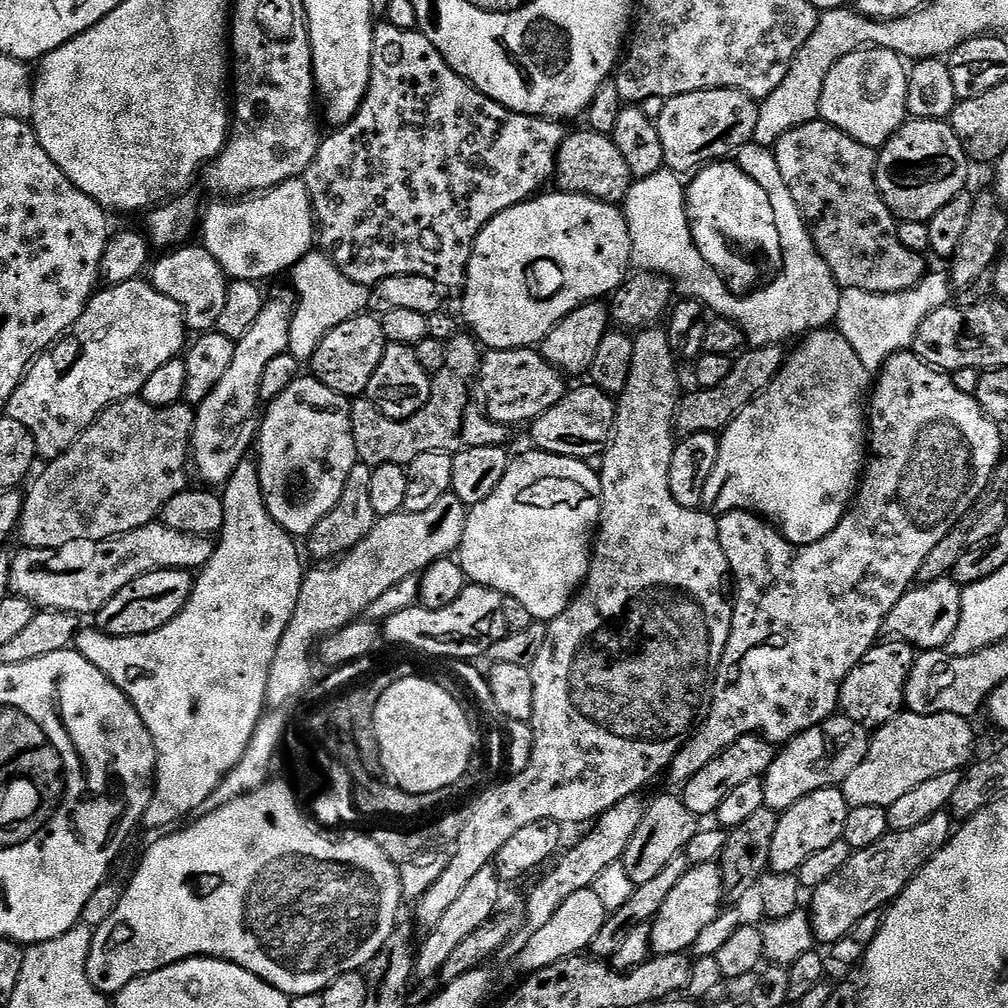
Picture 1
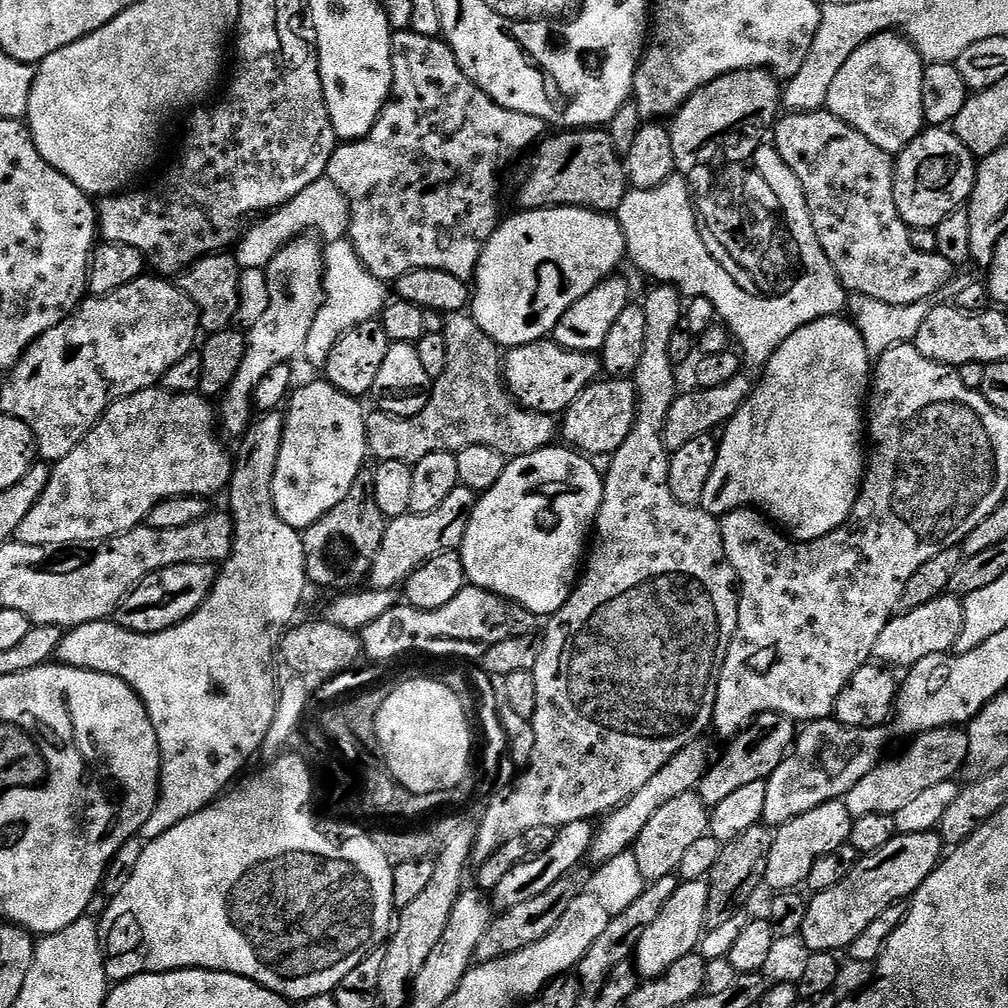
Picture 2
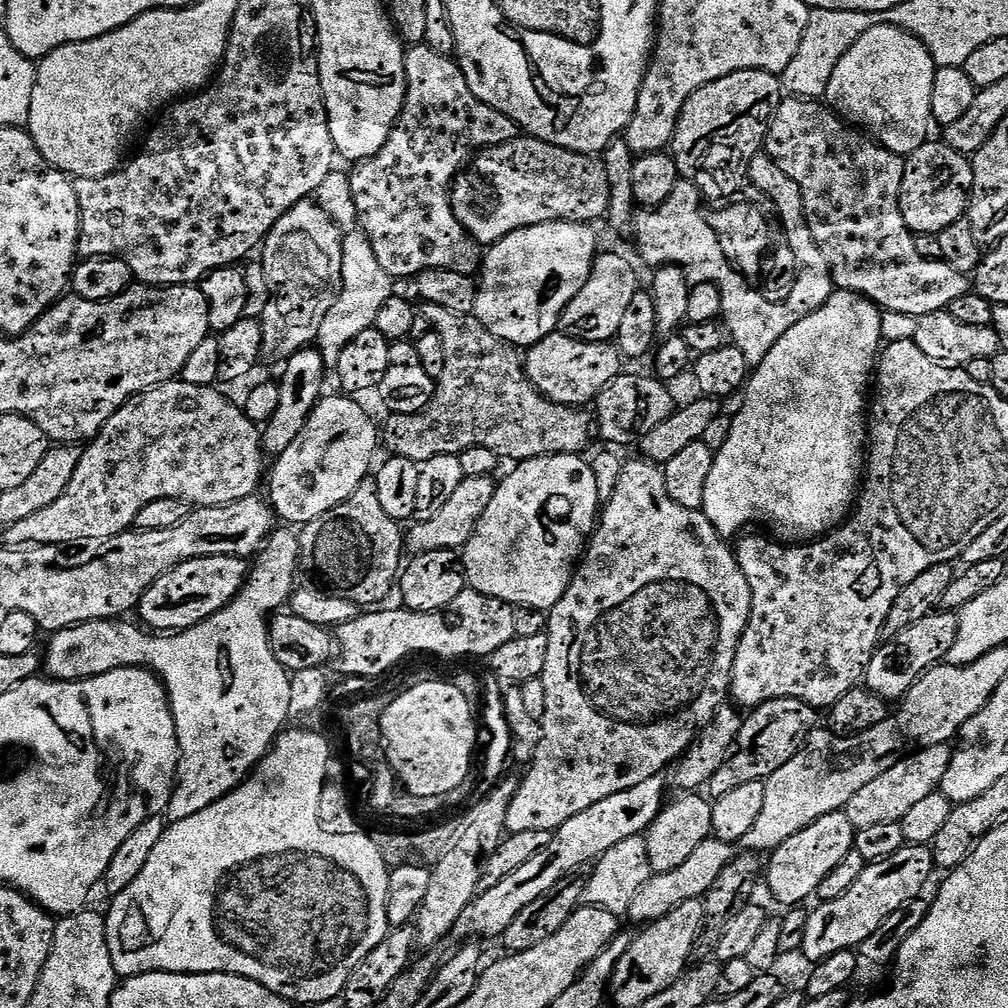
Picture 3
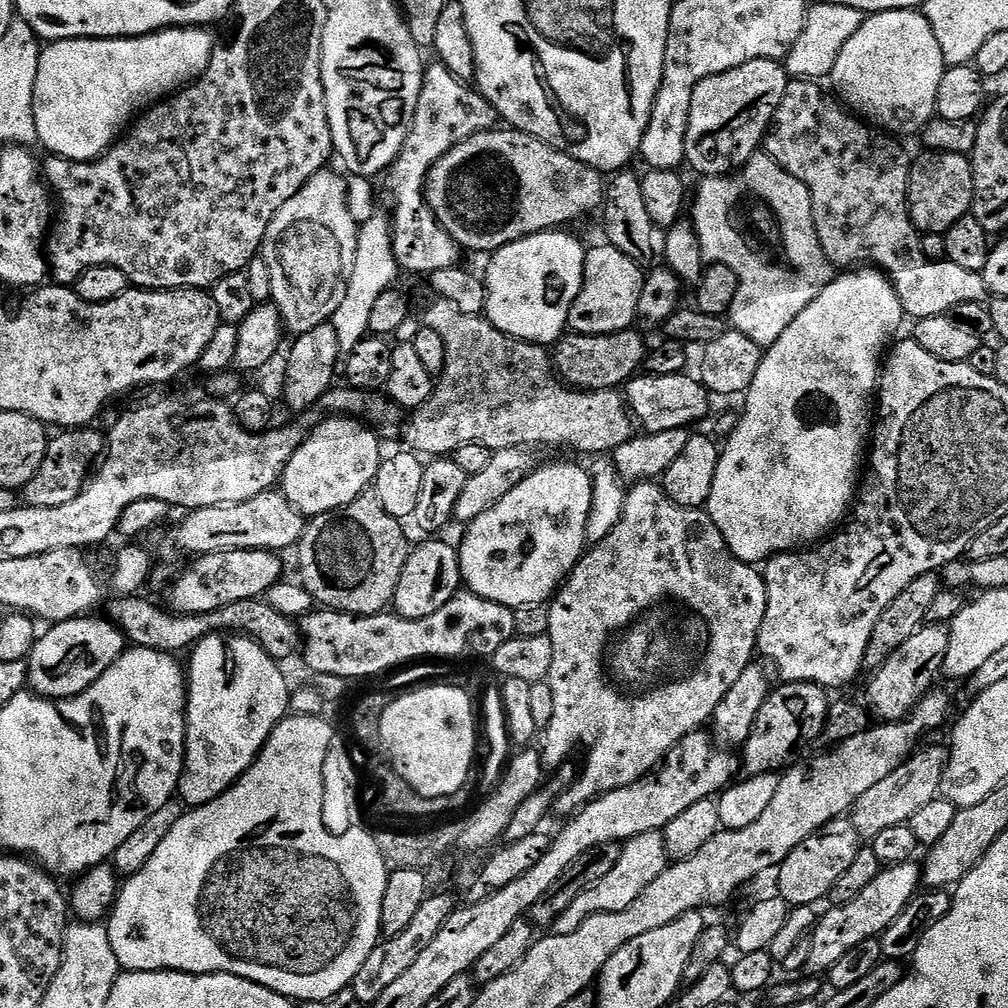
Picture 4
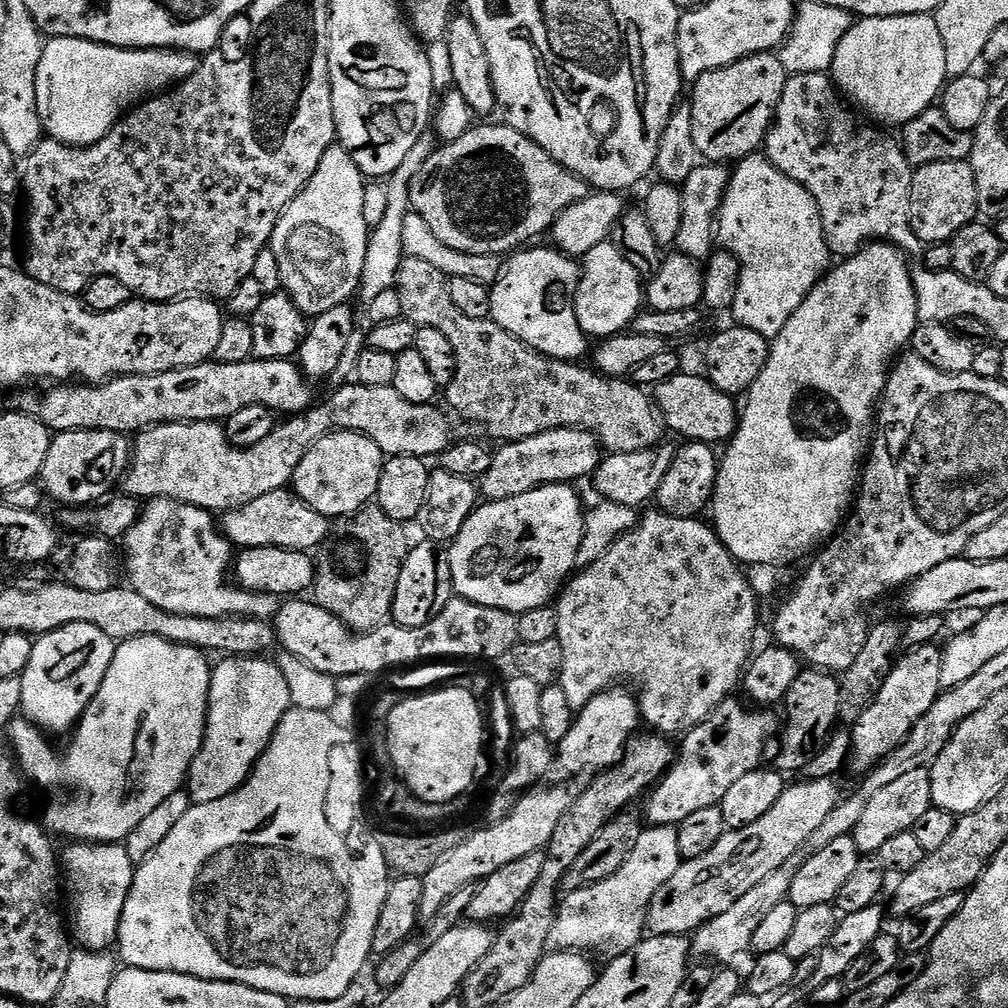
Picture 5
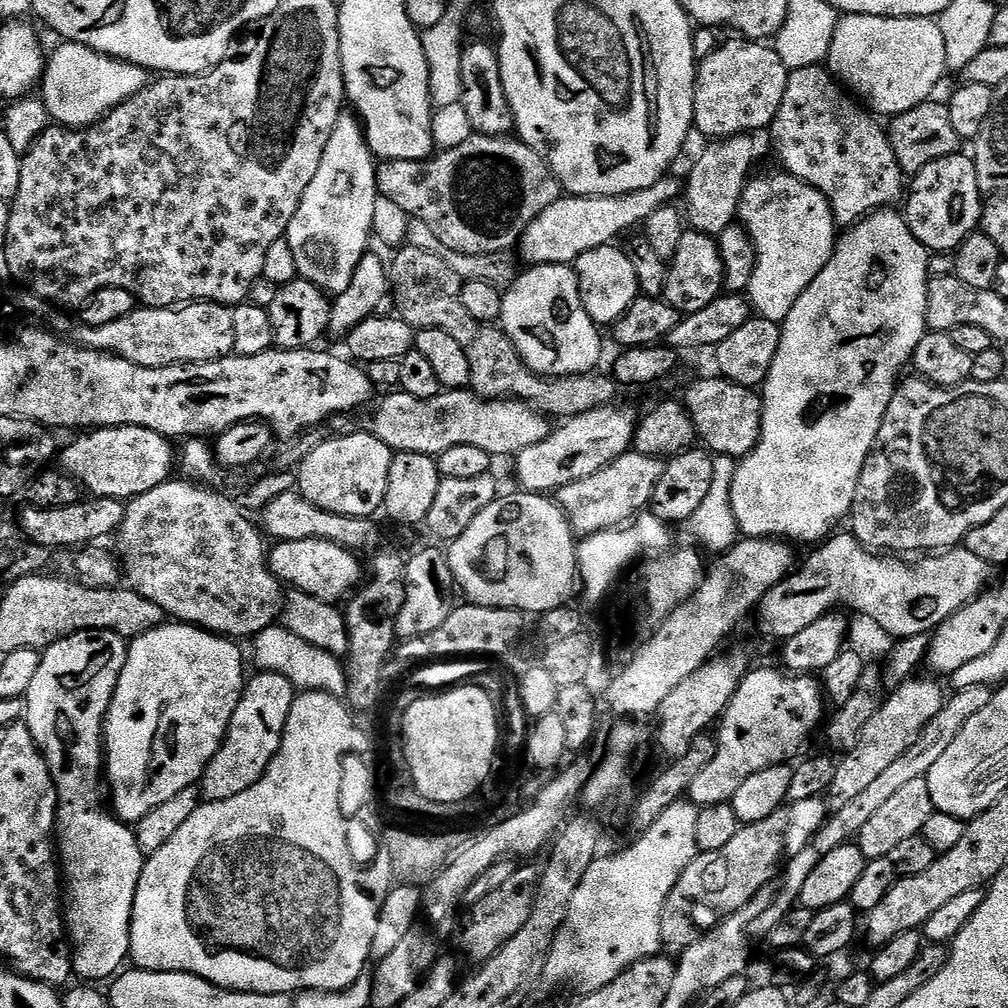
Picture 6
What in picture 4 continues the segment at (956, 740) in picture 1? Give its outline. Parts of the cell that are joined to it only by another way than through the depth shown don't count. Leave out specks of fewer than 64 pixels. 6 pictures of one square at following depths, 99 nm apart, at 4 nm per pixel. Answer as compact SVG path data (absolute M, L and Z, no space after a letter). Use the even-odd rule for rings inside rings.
M940 744L926 748L910 756L906 763L894 770L894 774L882 778L878 786L866 790L866 794L862 794L862 798L858 798L852 807L851 822L856 827L856 833L865 841L871 842L878 834L890 830L890 826L907 824L914 814L918 814L918 810L922 810L922 806L926 806L926 802L941 795L940 784L944 781L944 771L948 765L948 748Z

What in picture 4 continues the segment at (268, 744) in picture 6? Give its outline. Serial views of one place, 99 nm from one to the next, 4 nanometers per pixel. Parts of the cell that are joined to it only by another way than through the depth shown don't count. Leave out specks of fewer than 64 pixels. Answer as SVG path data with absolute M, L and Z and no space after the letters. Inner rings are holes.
M217 634L208 636L200 641L195 648L191 649L190 655L186 660L186 679L188 682L188 729L186 730L186 750L184 751L184 772L180 775L179 791L183 792L200 792L198 798L200 804L209 804L211 800L217 800L223 792L227 792L245 772L248 767L256 761L260 755L264 744L270 738L270 734L276 727L280 725L280 721L290 712L290 687L288 688L288 680L284 677L284 672L279 663L270 658L270 654L266 654L266 650L262 650L262 646L258 646L255 640L249 636L239 634Z

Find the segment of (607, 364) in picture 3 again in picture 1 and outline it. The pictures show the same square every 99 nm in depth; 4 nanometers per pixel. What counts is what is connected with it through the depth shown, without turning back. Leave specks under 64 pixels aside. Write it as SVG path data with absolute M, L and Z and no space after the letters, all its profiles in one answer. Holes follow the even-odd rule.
M535 347L497 348L483 353L478 373L478 392L480 384L480 392L484 395L482 407L495 424L513 426L512 424L520 424L523 420L525 422L537 420L539 416L546 414L546 410L550 410L550 406L558 406L566 391L563 379L565 380L565 377L560 369L550 363Z

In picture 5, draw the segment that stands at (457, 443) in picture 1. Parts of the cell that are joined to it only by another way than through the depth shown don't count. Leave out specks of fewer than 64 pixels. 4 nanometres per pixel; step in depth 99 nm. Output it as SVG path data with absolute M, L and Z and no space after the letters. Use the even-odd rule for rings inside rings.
M405 256L400 264L394 285L398 298L402 298L402 317L417 328L438 330L450 338L450 346L454 346L456 358L456 374L454 382L446 389L447 407L457 417L469 420L480 428L485 428L499 442L525 440L546 430L559 428L584 428L593 432L596 439L609 453L637 452L657 447L665 439L666 425L655 399L648 396L641 385L628 378L603 376L591 367L579 368L581 365L567 360L555 360L543 356L536 348L524 344L516 336L511 336L505 328L498 326L489 318L469 318L454 306L454 298L450 298L449 278L434 266L428 265L421 258Z

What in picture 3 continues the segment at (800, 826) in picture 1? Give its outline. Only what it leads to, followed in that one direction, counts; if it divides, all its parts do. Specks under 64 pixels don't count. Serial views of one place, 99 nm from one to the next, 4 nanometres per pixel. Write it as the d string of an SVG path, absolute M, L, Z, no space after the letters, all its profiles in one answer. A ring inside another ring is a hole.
M847 811L826 814L818 822L810 822L806 830L798 830L794 838L786 838L782 846L772 849L766 860L766 882L772 896L780 904L803 905L803 900L812 900L818 886L837 868L856 847L856 833Z

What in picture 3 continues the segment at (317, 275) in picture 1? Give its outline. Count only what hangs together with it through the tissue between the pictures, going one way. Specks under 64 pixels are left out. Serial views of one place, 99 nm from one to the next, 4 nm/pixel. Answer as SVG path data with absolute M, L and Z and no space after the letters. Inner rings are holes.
M352 230L344 237L342 246L342 286L334 306L322 318L319 328L316 329L315 347L324 360L325 365L334 366L338 362L338 354L362 334L362 330L373 327L378 318L378 309L386 298L394 295L394 278L378 266L378 258L374 258L374 246L365 238L364 233Z

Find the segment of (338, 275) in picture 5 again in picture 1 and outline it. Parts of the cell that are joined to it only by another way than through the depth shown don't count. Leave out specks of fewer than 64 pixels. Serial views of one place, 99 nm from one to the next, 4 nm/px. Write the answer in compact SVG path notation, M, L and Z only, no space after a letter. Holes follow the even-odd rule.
M276 296L273 300L271 297L265 303L254 326L251 326L249 332L238 341L234 362L230 362L230 370L222 374L222 382L218 382L218 386L214 386L211 394L195 409L196 421L192 427L190 456L194 461L195 471L196 468L200 471L205 485L227 484L234 470L238 470L240 463L249 455L248 447L251 444L253 447L257 439L258 413L262 408L260 396L262 376L266 366L274 358L288 352L294 311L293 297L288 296Z

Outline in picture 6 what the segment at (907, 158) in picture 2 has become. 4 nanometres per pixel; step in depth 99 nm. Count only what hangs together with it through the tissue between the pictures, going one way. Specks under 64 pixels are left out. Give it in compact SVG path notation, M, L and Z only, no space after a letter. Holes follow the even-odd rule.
M964 155L938 158L938 162L922 166L922 170L911 177L906 192L908 205L902 208L902 215L914 238L918 238L929 253L955 253L973 231L968 216L981 211L982 193L976 177L976 162L971 155Z

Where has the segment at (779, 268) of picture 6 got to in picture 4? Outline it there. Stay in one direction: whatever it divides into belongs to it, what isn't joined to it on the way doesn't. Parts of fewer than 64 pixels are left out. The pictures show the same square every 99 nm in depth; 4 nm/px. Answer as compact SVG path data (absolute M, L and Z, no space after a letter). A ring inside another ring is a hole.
M757 150L744 163L743 168L739 169L739 176L740 184L745 188L746 193L762 199L766 206L770 206L776 214L780 215L780 224L782 231L785 232L788 252L796 267L795 274L772 268L761 254L756 256L756 253L751 252L751 248L743 245L748 236L734 219L737 204L742 200L742 195L740 195L739 182L732 180L736 178L731 175L706 176L699 181L701 184L696 188L696 205L692 208L690 223L696 230L696 237L705 261L709 265L730 266L730 270L734 270L734 274L738 274L738 294L734 294L730 313L731 327L735 331L746 334L746 338L750 338L750 342L754 342L759 348L766 350L774 342L778 342L778 338L782 338L782 330L786 330L786 326L790 326L790 322L794 322L794 318L798 318L798 314L802 314L802 310L806 310L806 306L810 306L810 302L814 302L818 298L818 294L822 294L822 290L834 278L834 268L829 264L826 254L822 250L822 242L818 238L818 230L814 226L810 190L805 184L798 182L798 178L794 178L794 174L786 174L786 170L782 170L782 166L778 166L778 162L774 162L774 158L770 158L767 151L764 150Z

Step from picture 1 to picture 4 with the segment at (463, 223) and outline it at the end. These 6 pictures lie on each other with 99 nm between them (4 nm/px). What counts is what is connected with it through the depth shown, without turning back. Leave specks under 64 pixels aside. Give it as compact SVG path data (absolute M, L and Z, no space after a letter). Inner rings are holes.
M433 62L427 65L424 74L424 86L422 94L418 100L418 110L416 111L412 129L408 132L408 138L404 143L398 158L388 169L386 179L388 179L388 192L392 195L392 212L390 211L390 223L392 225L392 245L396 255L397 265L408 272L417 272L418 275L427 277L438 270L457 267L461 263L460 255L462 249L460 245L450 238L450 234L438 222L434 210L428 204L428 175L432 173L432 168L444 157L454 146L466 142L479 132L491 132L497 127L498 117L494 106L489 100L480 95L475 87L469 86L465 81L459 80L446 65Z

